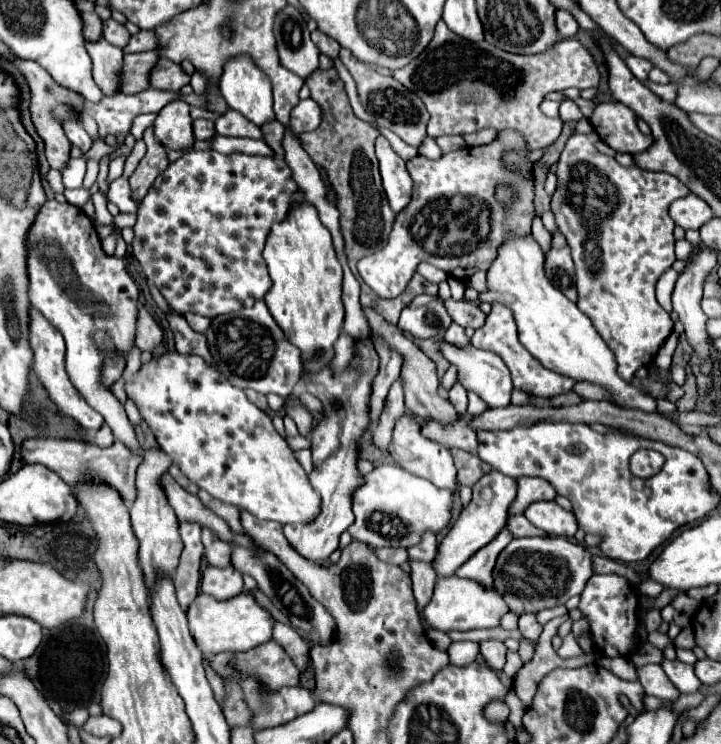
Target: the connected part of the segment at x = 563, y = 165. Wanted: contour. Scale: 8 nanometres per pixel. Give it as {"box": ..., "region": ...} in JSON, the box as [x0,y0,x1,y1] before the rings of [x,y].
{"box":[552,150,690,382],"region":[[[562,150],[556,164],[556,176],[558,188],[552,196],[552,212],[558,230],[566,236],[568,246],[572,248],[578,278],[576,304],[588,318],[592,318],[594,328],[614,352],[618,376],[630,382],[638,368],[654,362],[658,348],[674,330],[670,314],[656,300],[656,282],[676,260],[672,234],[674,222],[668,216],[668,206],[676,198],[690,194],[690,190],[672,174],[648,172],[638,166],[626,168],[598,150]]]}

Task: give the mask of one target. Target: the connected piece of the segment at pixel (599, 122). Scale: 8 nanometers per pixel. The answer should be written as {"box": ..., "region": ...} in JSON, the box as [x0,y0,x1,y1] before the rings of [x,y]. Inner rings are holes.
{"box":[590,102,652,154],"region":[[[602,102],[596,106],[590,124],[598,132],[600,140],[604,140],[616,152],[640,154],[650,148],[652,136],[646,136],[636,126],[636,114],[620,102]]]}

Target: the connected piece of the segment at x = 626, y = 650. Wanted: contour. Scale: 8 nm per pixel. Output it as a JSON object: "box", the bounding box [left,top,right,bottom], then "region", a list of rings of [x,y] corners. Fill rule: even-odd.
{"box":[580,574,638,656],"region":[[[594,574],[580,594],[580,610],[590,620],[590,630],[594,644],[604,656],[628,656],[632,650],[632,636],[638,626],[638,594],[632,590],[630,582],[618,574]]]}

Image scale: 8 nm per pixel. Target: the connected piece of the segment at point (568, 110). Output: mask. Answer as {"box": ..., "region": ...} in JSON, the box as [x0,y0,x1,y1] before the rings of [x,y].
{"box":[560,100,582,122],"region":[[[564,100],[564,102],[560,104],[560,118],[562,118],[564,122],[568,122],[568,120],[580,120],[580,118],[582,118],[582,112],[580,112],[580,108],[576,106],[576,102]]]}

